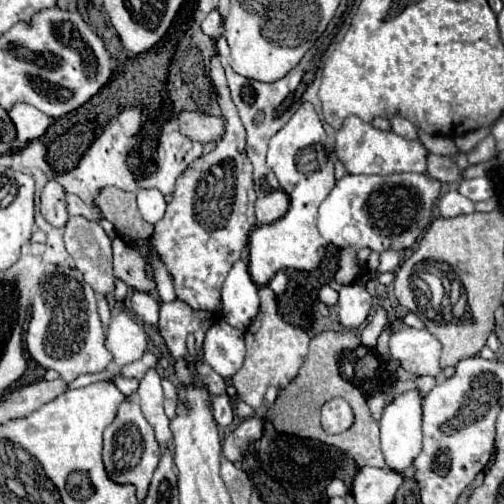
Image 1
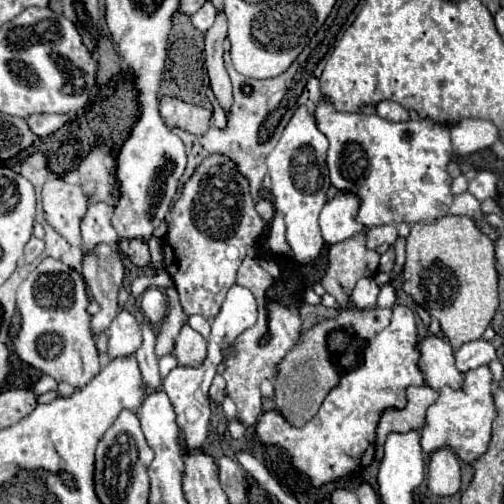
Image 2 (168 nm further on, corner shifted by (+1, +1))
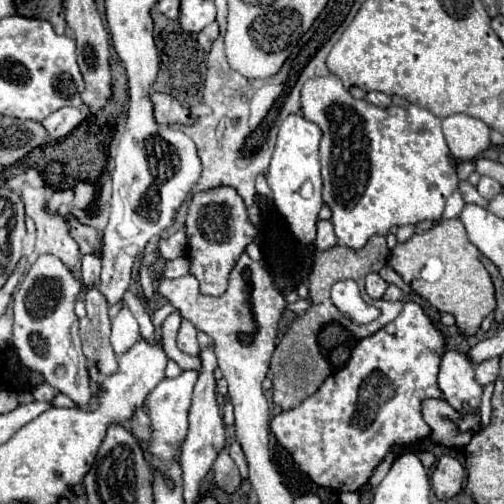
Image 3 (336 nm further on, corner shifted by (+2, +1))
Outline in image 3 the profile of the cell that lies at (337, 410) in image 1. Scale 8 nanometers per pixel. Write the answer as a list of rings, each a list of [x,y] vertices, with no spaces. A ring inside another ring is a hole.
[[[407,301],[395,321],[357,342],[349,363],[337,373],[329,375],[317,393],[307,397],[299,407],[275,415],[271,419],[271,433],[275,435],[277,443],[281,443],[293,455],[297,467],[317,485],[337,491],[357,491],[367,483],[373,469],[387,455],[391,445],[407,445],[427,437],[427,423],[421,417],[419,405],[427,397],[441,397],[437,387],[437,371],[443,349],[443,335],[433,327],[421,305]]]

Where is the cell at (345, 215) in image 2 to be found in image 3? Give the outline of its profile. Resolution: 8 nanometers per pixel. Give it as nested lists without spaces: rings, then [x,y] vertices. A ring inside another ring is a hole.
[[[319,221],[317,223],[317,239],[315,239],[315,247],[317,249],[331,249],[337,245],[337,237],[333,231],[333,223],[331,221]]]

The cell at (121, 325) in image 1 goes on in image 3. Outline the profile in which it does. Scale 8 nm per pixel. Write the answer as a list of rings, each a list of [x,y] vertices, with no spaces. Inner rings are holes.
[[[123,307],[113,319],[113,329],[111,329],[113,351],[117,355],[123,355],[127,349],[131,349],[131,345],[135,345],[139,341],[139,337],[141,337],[141,333],[139,333],[139,325],[137,325],[135,317],[131,315],[131,311],[127,307]]]

